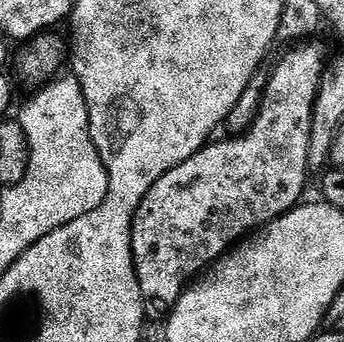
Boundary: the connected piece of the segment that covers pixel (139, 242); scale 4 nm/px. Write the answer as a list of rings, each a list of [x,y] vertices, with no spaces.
[[[313,43],[294,44],[290,48],[293,50],[274,67],[265,85],[261,106],[256,106],[253,120],[244,133],[230,136],[230,141],[214,140],[206,144],[194,157],[167,171],[167,175],[159,178],[155,187],[147,191],[143,203],[133,216],[133,225],[129,231],[137,288],[146,302],[154,301],[166,307],[176,305],[183,290],[198,274],[208,270],[242,239],[268,226],[270,221],[283,216],[302,200],[305,167],[309,165],[310,121],[327,69],[320,47],[309,44]]]

